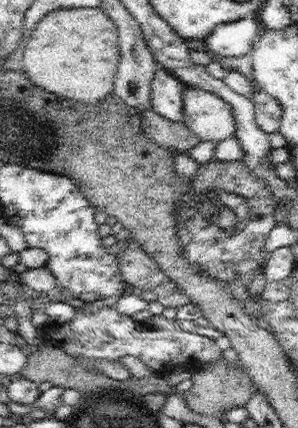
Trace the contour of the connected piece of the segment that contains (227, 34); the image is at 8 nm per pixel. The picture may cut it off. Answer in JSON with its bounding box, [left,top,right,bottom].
[205,18,261,56]

